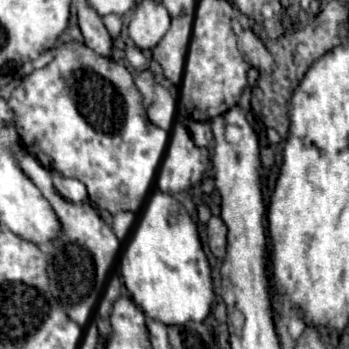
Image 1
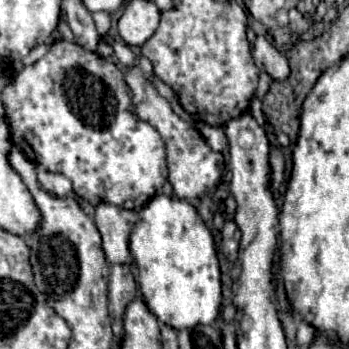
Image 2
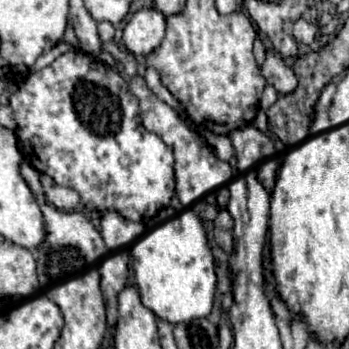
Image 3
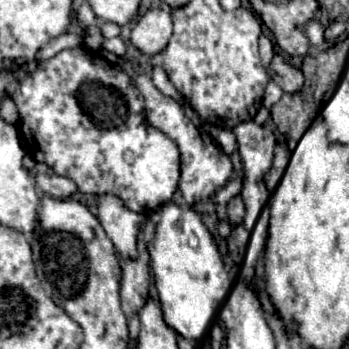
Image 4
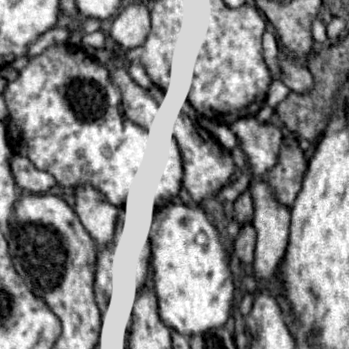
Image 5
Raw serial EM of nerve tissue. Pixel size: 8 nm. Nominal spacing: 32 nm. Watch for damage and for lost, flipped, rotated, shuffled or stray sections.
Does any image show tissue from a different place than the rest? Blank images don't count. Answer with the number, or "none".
none

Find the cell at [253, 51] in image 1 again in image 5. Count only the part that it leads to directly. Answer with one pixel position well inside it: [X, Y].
[299, 80]

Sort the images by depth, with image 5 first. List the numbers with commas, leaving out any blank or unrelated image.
5, 4, 3, 2, 1

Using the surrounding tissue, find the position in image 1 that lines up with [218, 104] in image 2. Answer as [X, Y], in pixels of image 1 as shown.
[205, 100]

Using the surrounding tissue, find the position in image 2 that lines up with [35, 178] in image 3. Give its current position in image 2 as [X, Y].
[28, 166]

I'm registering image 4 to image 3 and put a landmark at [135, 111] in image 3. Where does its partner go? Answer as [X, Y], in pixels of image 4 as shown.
[141, 108]

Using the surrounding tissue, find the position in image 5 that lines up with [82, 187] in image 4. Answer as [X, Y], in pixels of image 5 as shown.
[61, 182]

